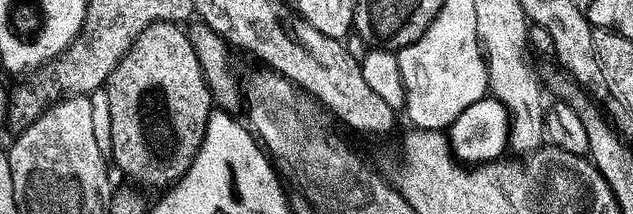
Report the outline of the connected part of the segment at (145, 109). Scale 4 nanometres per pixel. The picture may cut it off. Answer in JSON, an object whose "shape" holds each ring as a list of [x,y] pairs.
{"shape":[[[155,24],[147,28],[132,49],[121,55],[120,65],[108,80],[106,91],[113,123],[110,156],[114,164],[116,159],[117,166],[132,179],[129,181],[141,189],[167,190],[176,187],[182,178],[186,178],[190,166],[194,166],[214,111],[213,93],[189,33],[179,24]]]}

